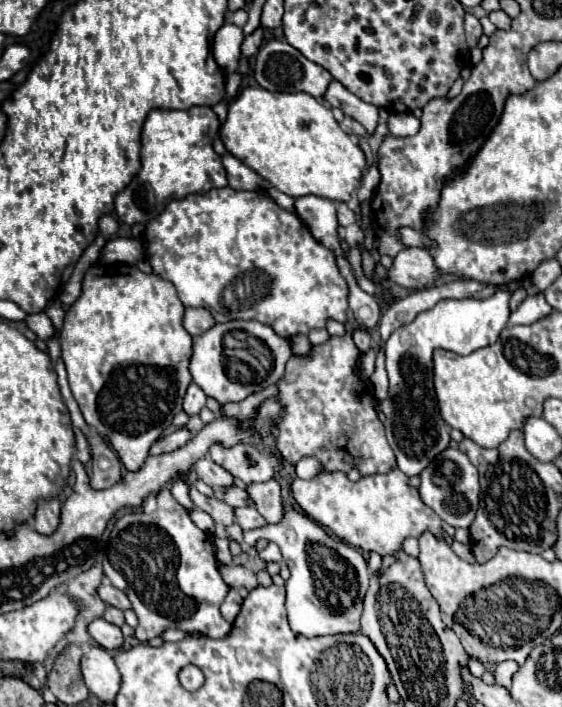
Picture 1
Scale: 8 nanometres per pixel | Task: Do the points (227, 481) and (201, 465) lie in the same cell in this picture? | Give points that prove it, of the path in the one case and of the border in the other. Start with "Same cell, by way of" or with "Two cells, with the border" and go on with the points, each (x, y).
Same cell, by way of (215, 479)

